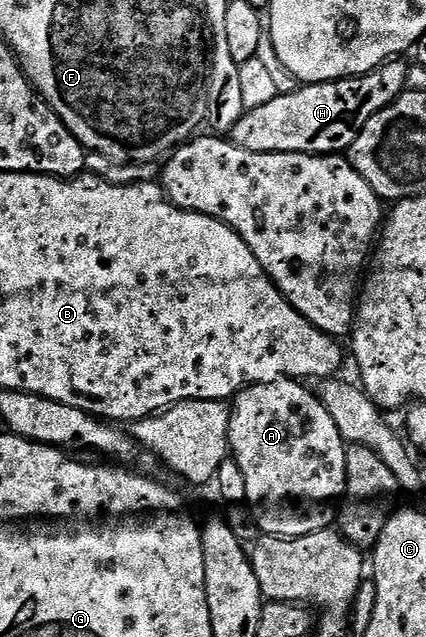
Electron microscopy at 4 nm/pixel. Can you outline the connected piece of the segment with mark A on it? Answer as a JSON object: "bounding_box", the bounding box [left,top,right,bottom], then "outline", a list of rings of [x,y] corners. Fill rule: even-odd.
{"bounding_box":[229,380,345,536],"outline":[[[275,380],[266,384],[250,384],[241,389],[231,401],[231,411],[229,413],[229,451],[232,459],[237,461],[239,470],[243,470],[243,478],[247,478],[247,494],[245,499],[250,508],[257,513],[257,525],[261,527],[262,533],[266,536],[306,536],[312,532],[322,531],[326,526],[332,525],[335,520],[333,508],[329,503],[340,501],[345,494],[345,439],[339,434],[339,426],[335,426],[335,421],[331,414],[318,402],[316,395],[312,391],[305,389],[304,383],[291,380]]]}

